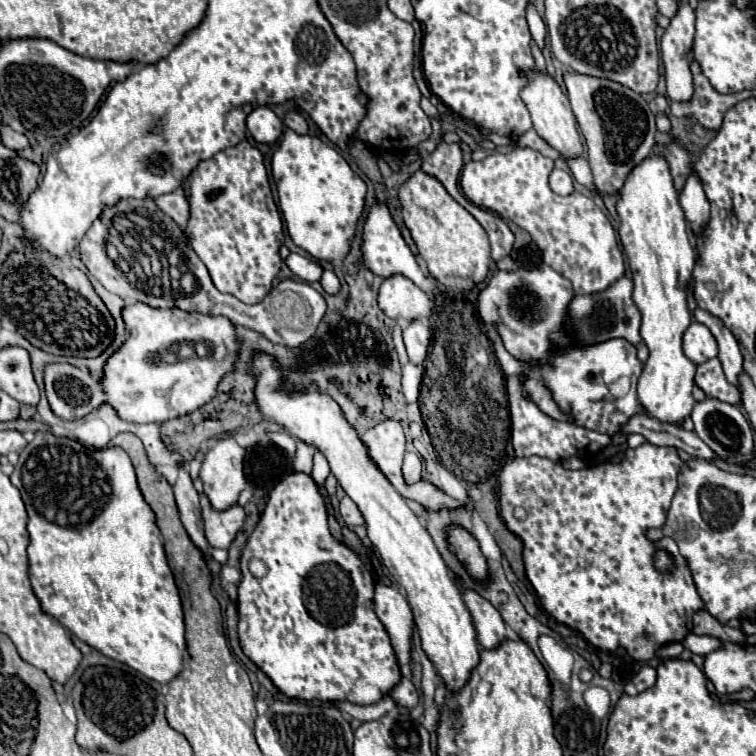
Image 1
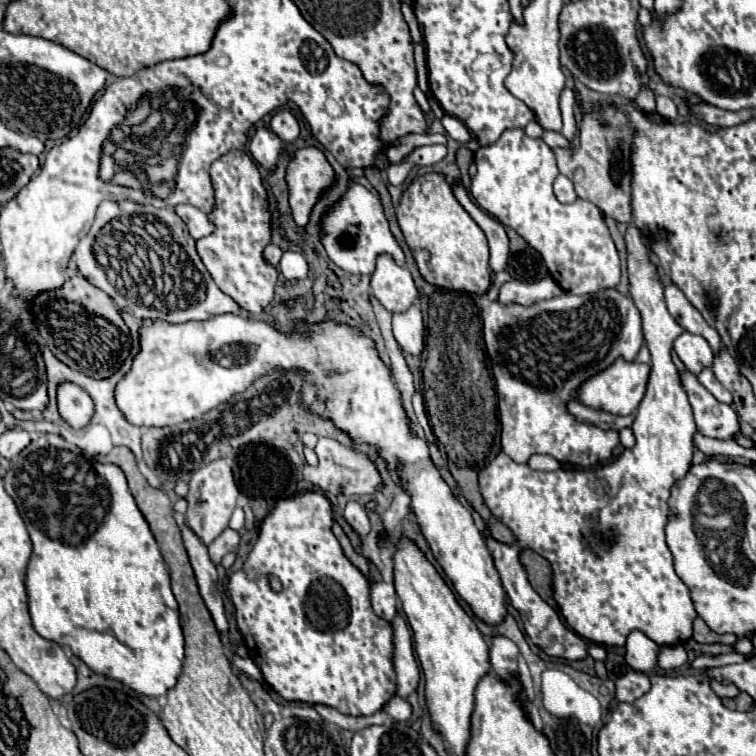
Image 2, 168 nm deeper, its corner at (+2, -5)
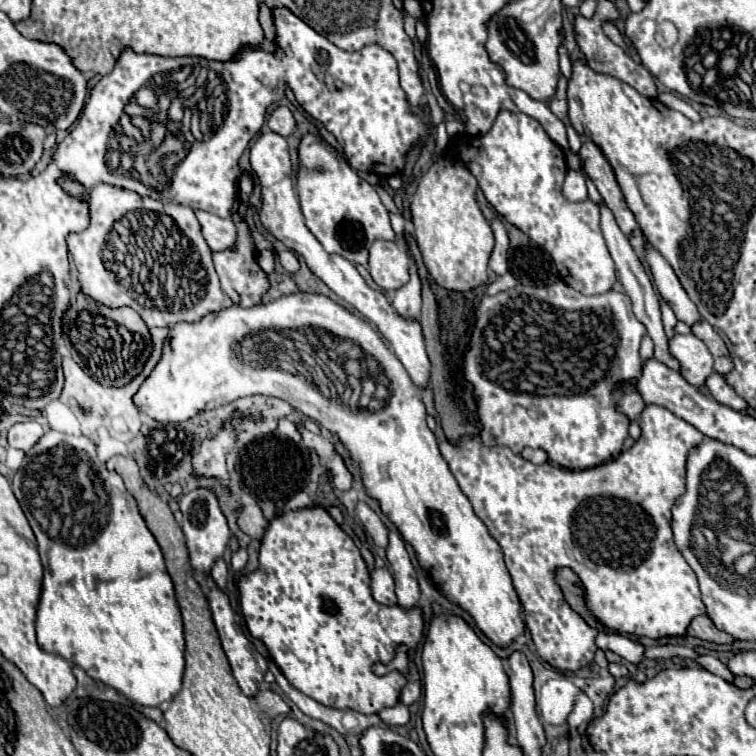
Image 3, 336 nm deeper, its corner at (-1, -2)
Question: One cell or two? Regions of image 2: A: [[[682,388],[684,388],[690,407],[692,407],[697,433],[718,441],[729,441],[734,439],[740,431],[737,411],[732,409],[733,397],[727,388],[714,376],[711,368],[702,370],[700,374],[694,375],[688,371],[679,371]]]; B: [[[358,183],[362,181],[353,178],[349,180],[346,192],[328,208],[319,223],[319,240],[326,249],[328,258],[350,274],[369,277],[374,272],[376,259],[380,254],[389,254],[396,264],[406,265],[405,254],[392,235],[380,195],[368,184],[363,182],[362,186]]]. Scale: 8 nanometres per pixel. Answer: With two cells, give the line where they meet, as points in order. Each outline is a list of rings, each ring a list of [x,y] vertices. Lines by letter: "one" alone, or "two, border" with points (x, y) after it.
A: two, border (697, 375), (697, 379), (717, 399), (730, 405)
B: one

